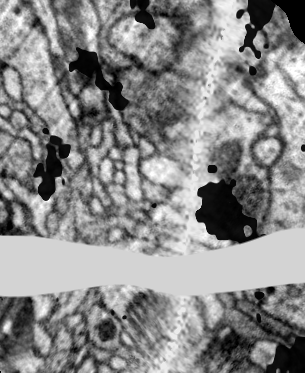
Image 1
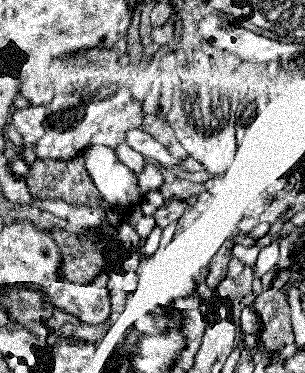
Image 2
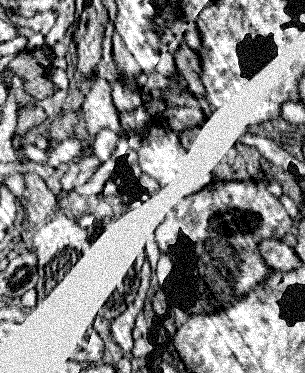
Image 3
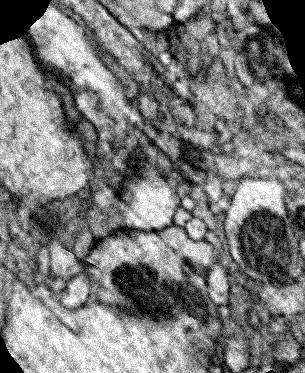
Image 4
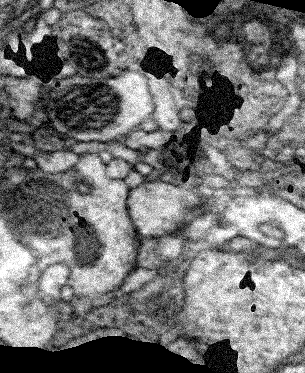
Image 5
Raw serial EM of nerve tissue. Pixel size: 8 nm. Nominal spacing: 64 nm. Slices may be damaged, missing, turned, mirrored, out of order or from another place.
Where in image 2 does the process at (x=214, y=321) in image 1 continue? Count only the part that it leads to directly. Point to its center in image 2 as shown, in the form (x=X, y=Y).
(x=149, y=105)

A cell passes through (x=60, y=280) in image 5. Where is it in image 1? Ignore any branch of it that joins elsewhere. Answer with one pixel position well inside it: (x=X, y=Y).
(x=269, y=150)

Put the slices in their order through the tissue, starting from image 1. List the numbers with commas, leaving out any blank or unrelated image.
1, 2, 3, 4, 5

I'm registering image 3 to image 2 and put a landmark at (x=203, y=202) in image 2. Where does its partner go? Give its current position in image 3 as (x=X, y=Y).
(x=59, y=184)

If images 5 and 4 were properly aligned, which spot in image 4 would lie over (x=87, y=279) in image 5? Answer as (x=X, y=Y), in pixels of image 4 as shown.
(x=65, y=262)

